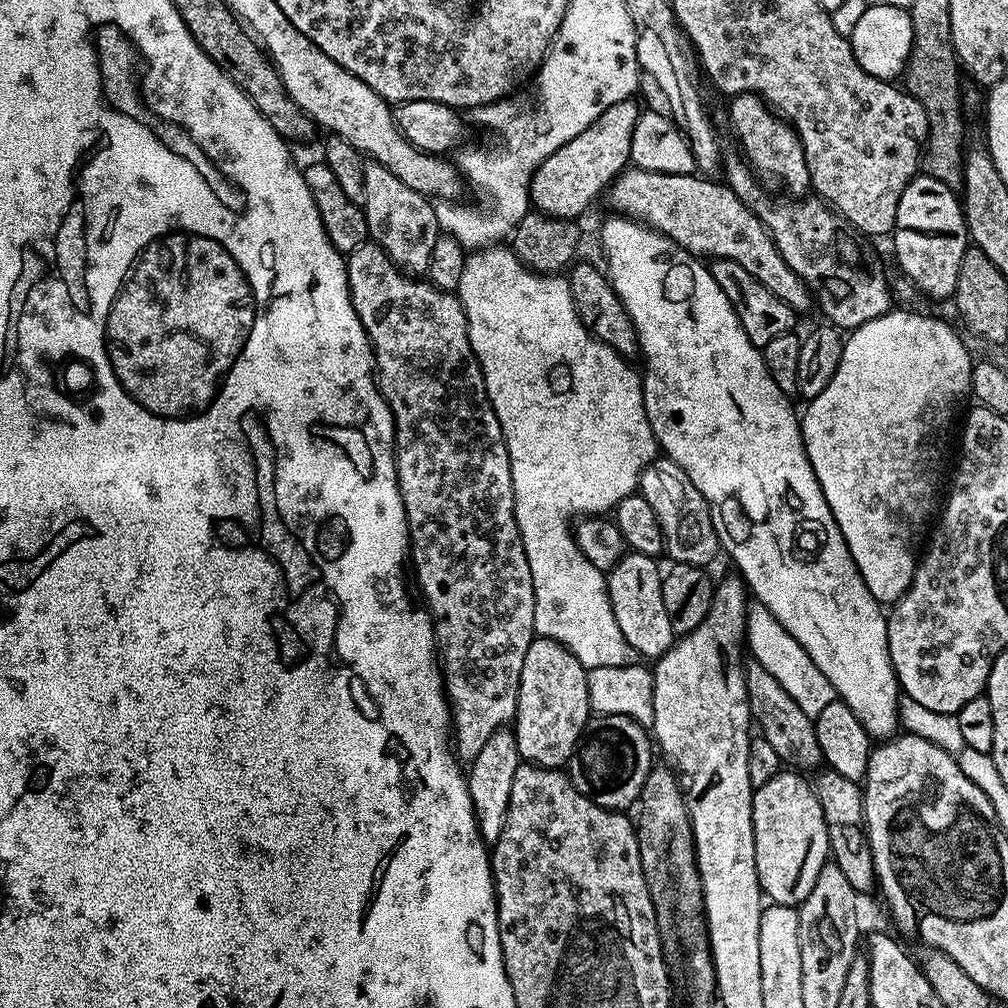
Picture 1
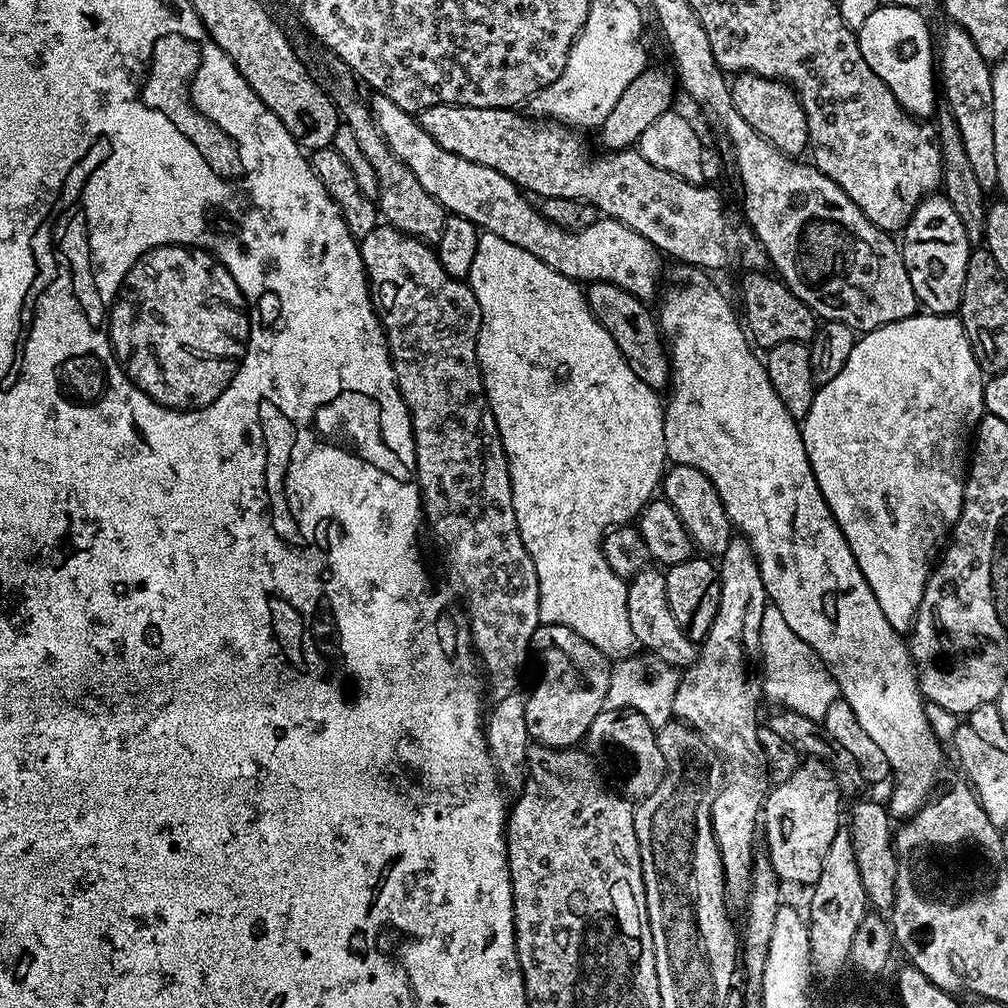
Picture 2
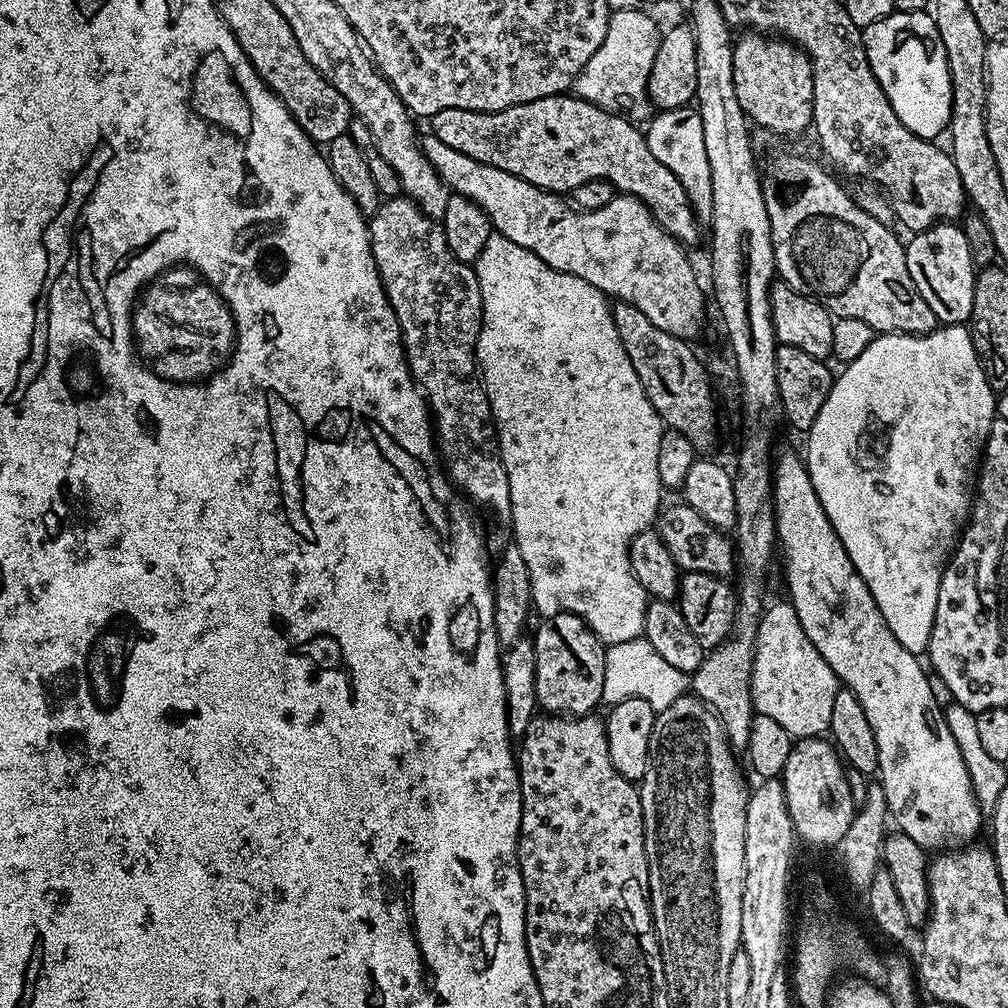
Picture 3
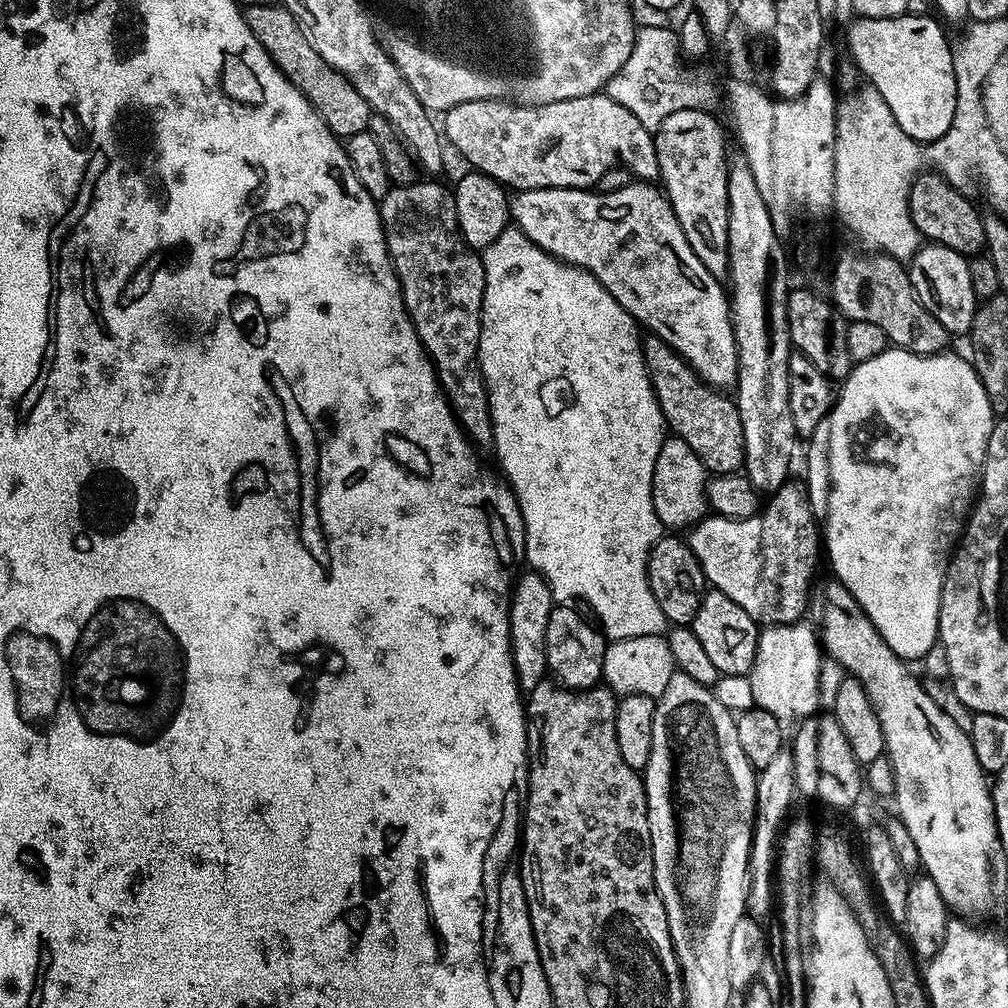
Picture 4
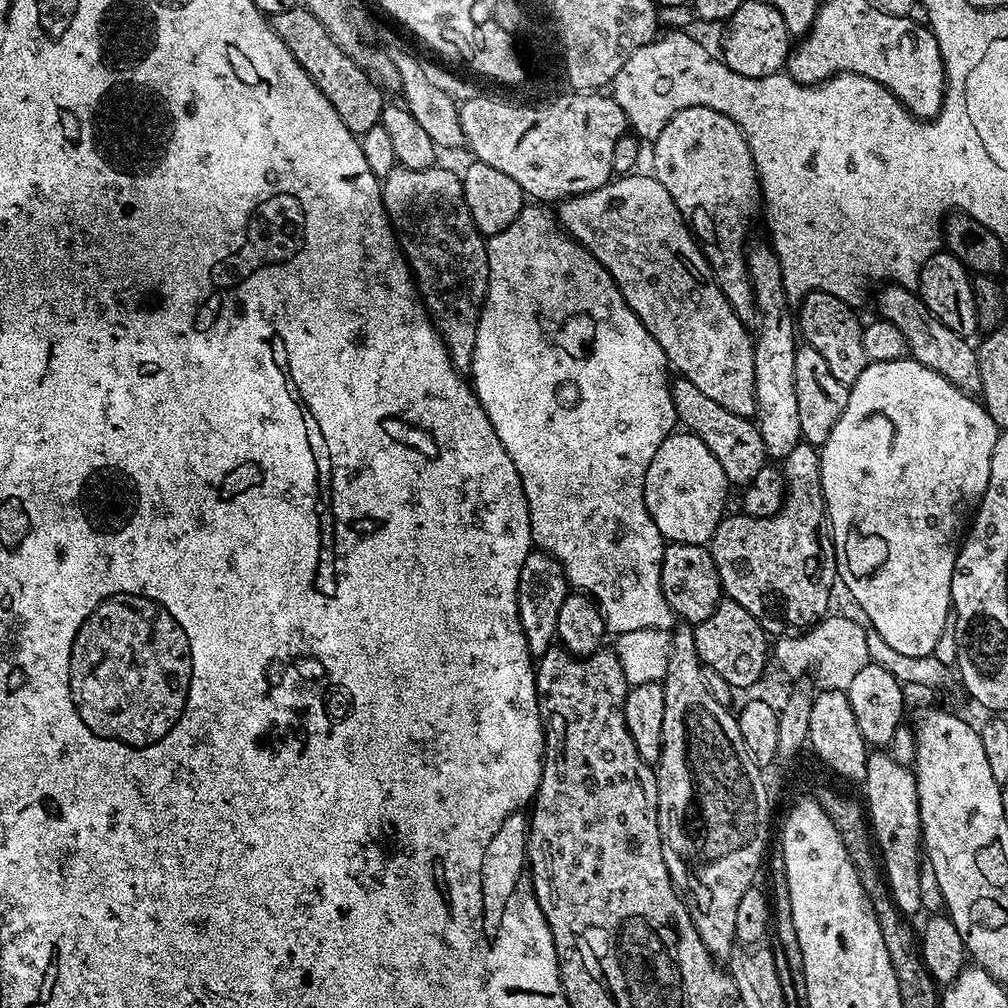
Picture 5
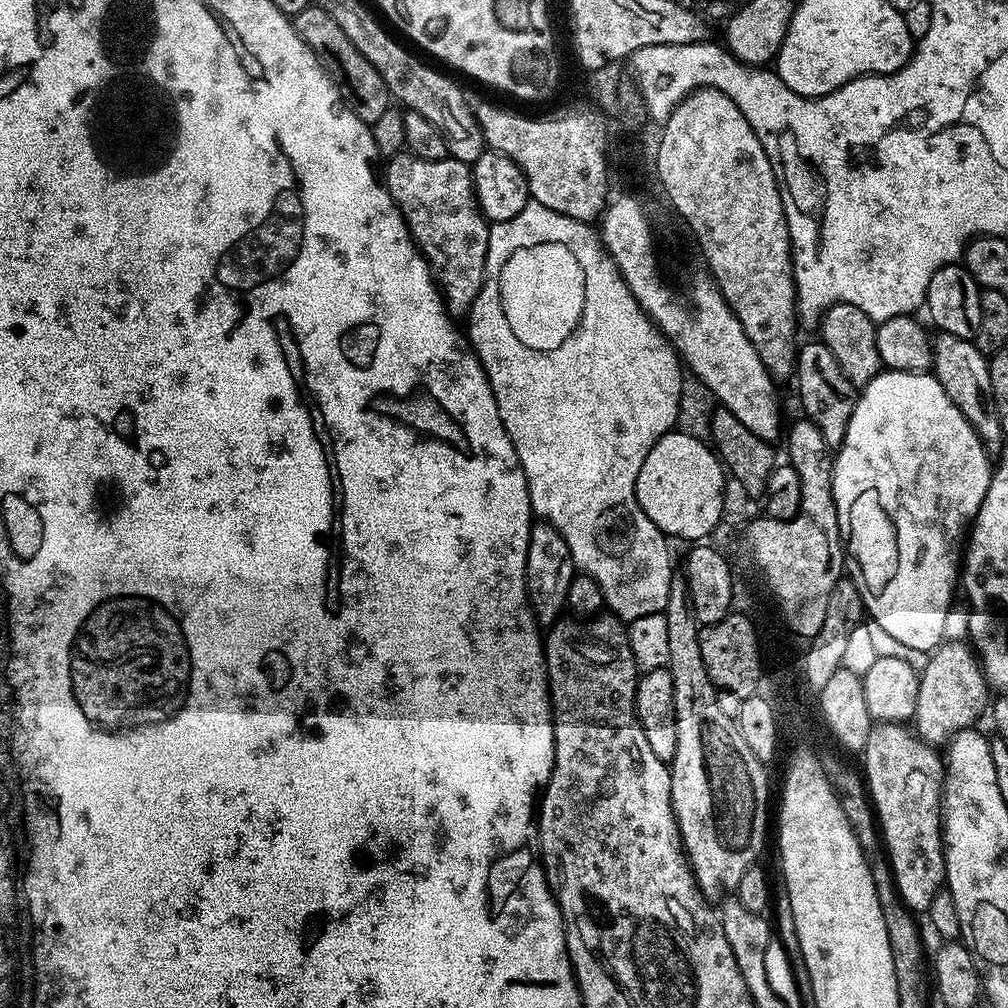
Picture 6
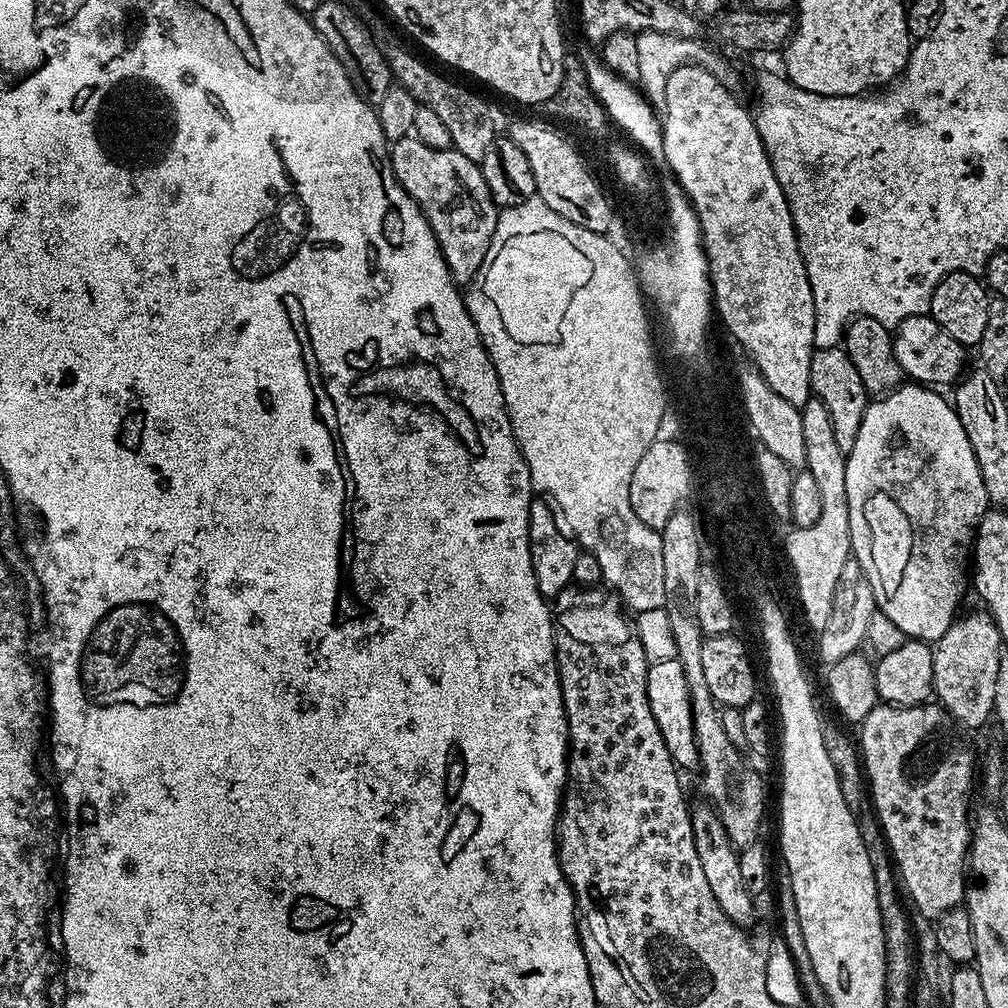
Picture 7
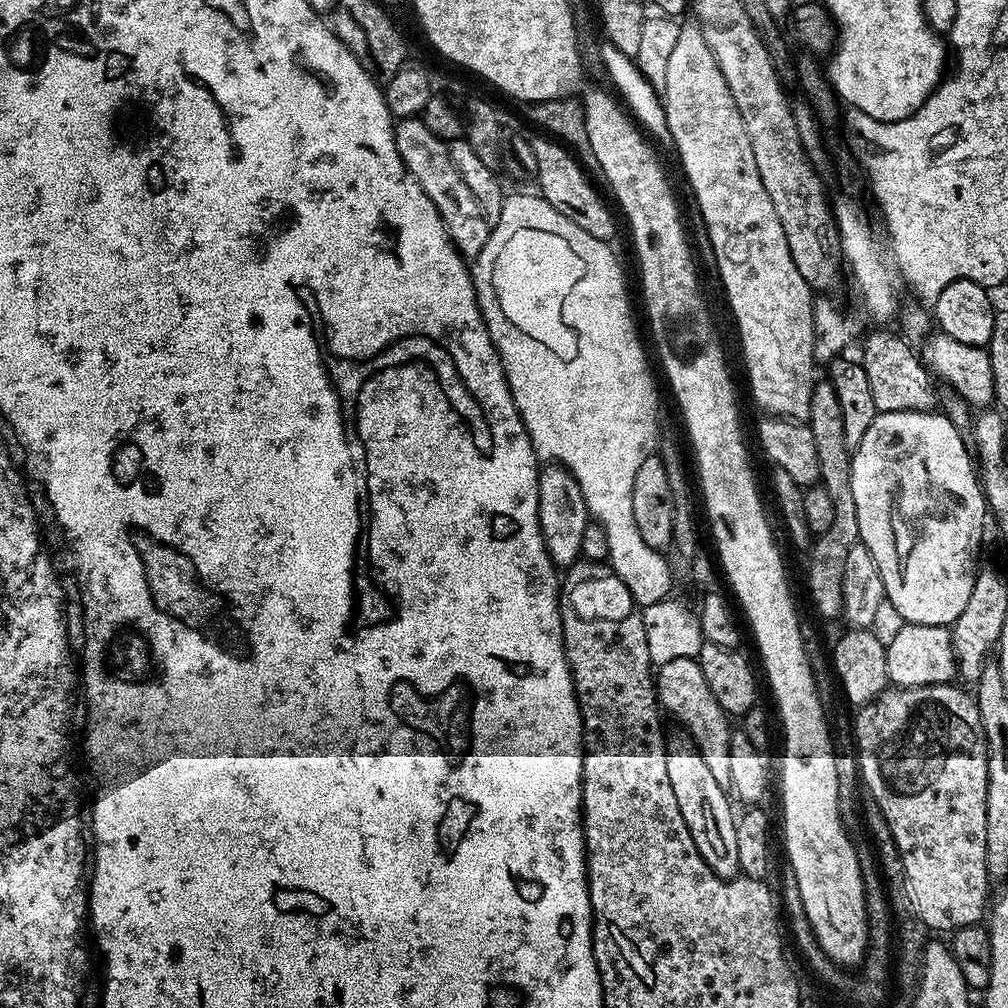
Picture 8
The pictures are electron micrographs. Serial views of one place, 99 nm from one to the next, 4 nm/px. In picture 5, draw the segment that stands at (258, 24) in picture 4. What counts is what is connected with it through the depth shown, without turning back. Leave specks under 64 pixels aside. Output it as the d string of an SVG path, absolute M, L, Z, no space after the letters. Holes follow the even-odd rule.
M297 6L280 12L277 16L271 17L270 23L278 38L286 42L290 54L294 54L302 70L306 70L306 74L318 86L318 90L326 94L330 106L338 110L342 122L346 122L346 126L352 132L359 134L370 130L370 126L381 123L386 105L381 85L368 75L367 70L358 66L358 62L354 62L350 54L346 54L346 50L330 36L326 26L322 26L322 22L318 22L318 18L310 14L308 8Z

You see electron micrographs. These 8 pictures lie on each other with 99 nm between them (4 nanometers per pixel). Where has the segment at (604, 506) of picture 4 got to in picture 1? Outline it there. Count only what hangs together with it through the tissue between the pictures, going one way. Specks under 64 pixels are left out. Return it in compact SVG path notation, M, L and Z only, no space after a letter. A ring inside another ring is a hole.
M489 246L475 249L474 254L465 259L462 266L462 282L458 282L456 292L468 319L470 346L474 350L476 361L480 364L480 369L484 375L484 385L488 391L494 414L502 426L504 445L510 458L516 521L522 538L522 546L526 550L526 558L530 562L530 574L534 578L535 635L545 640L557 640L562 646L566 646L566 650L570 650L570 654L574 654L574 658L578 658L578 662L582 662L584 668L589 670L602 666L630 666L641 663L640 652L634 650L634 646L630 646L630 642L626 642L622 629L618 627L618 622L614 618L614 610L610 606L610 598L608 597L608 581L605 573L600 572L598 566L594 566L594 562L585 558L582 550L578 550L572 525L573 521L582 516L600 516L611 513L616 504L622 502L622 498L633 495L639 489L640 476L643 474L644 468L657 459L658 445L654 438L654 430L646 418L644 381L641 373L637 369L635 372L628 365L631 363L625 357L621 356L619 352L615 352L610 346L603 344L602 341L597 340L589 332L588 327L578 318L574 298L568 289L568 281L563 275L533 272L516 257L516 253L512 251L511 247Z

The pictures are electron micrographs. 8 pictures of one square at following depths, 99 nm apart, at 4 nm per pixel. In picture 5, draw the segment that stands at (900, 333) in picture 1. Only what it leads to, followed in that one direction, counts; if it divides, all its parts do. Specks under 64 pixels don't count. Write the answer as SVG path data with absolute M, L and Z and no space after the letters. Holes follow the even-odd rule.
M878 360L869 362L850 385L848 401L842 414L834 422L826 442L820 448L820 477L824 491L824 504L828 507L828 523L832 534L832 545L836 548L836 571L839 583L848 587L850 595L856 599L858 607L864 611L863 619L898 654L907 654L910 658L931 656L937 651L940 639L944 636L944 627L949 627L952 612L952 575L960 545L970 524L970 517L975 513L990 478L990 462L994 454L998 429L994 418L990 418L983 403L975 395L963 392L950 383L945 376L922 366L918 361Z

